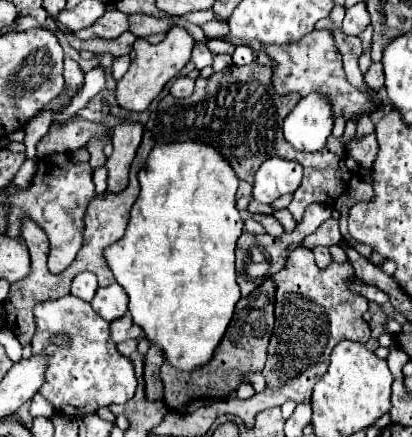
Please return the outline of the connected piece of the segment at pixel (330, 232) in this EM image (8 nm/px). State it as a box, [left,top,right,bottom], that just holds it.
[304,218,342,248]

